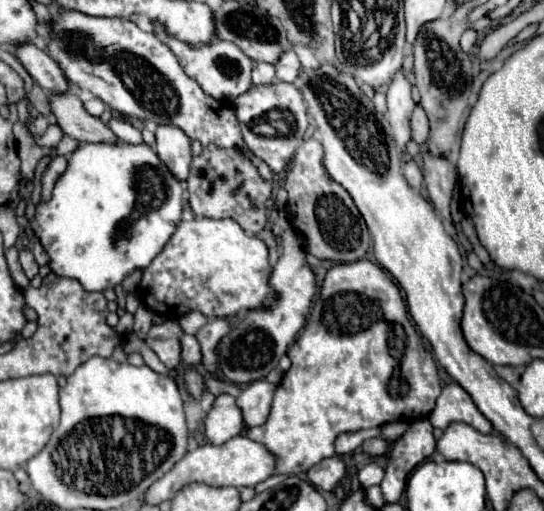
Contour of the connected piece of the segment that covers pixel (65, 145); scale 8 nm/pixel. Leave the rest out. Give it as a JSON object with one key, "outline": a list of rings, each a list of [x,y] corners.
{"outline":[[[64,135],[64,137],[60,139],[60,143],[58,143],[56,151],[58,151],[60,155],[68,157],[68,155],[70,155],[70,153],[76,149],[76,145],[78,145],[78,141],[76,141],[76,139],[70,139],[70,135]]]}

